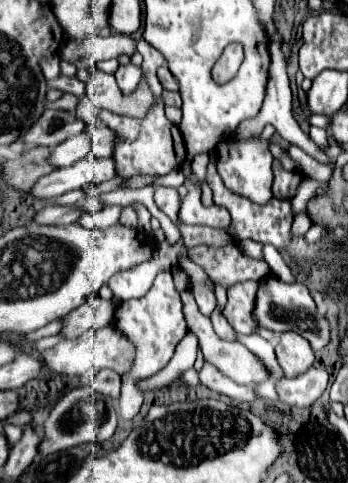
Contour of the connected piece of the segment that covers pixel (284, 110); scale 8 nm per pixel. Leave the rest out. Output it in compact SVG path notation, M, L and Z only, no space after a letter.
M271 42L269 44L269 58L271 58L271 64L269 64L269 84L267 84L267 94L265 94L265 100L263 100L263 108L261 108L259 116L255 116L255 120L241 122L239 128L235 130L235 136L237 138L257 136L257 134L261 134L261 130L263 130L265 124L273 124L275 130L277 130L277 134L283 140L287 140L289 144L297 144L309 156L313 156L313 158L317 158L321 162L323 154L317 152L317 146L311 142L311 138L307 138L307 134L303 134L303 130L299 128L299 124L293 120L293 114L291 114L291 88L289 88L289 78L287 78L287 72L285 72L285 54L281 50L281 42Z

